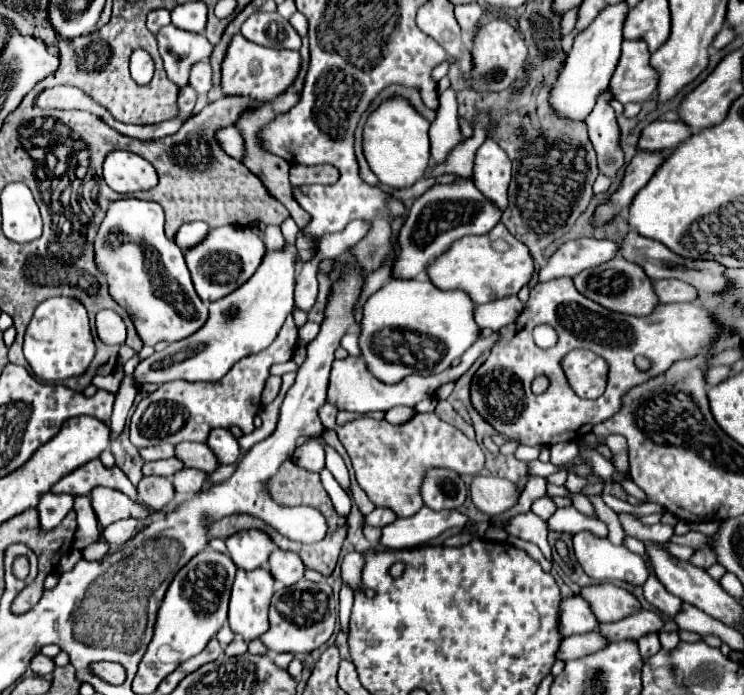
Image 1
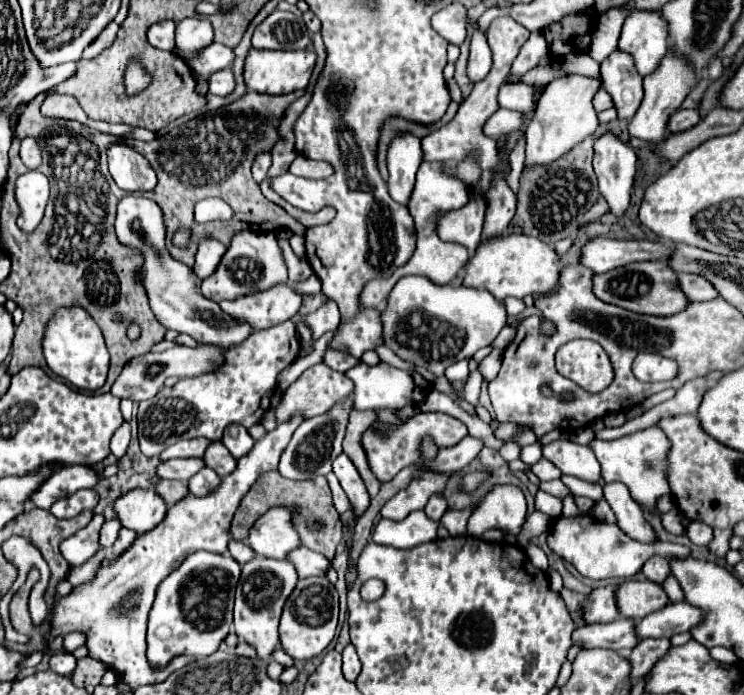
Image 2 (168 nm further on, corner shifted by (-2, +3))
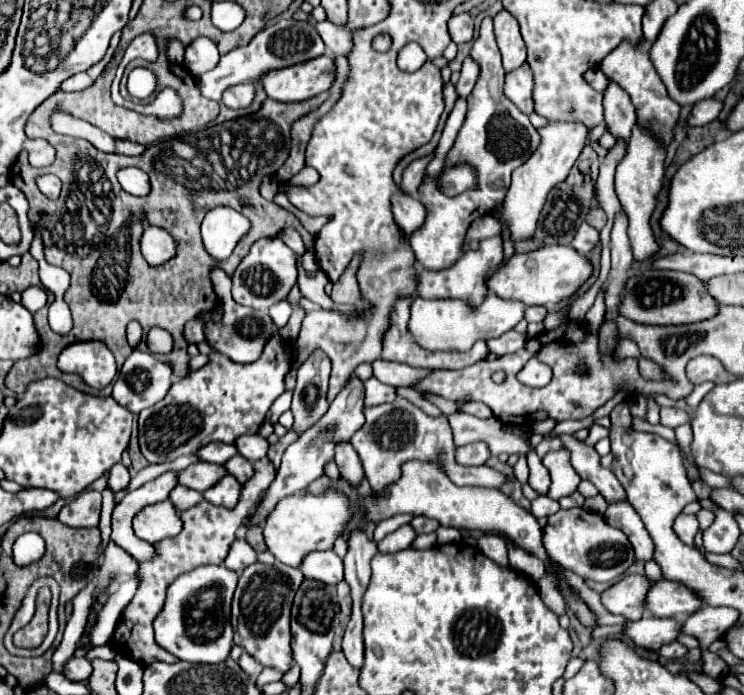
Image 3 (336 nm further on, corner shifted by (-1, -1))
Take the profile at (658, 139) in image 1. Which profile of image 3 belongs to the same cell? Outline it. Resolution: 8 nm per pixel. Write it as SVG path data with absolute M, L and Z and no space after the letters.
M713 97L699 101L699 103L691 109L691 113L689 113L689 117L687 117L687 125L689 125L689 127L701 127L701 125L711 123L711 121L719 115L721 107L723 107L723 103L717 101L717 99L713 99Z

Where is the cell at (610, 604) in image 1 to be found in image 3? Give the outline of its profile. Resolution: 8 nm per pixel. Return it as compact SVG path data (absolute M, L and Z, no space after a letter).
M659 581L649 587L645 597L645 609L653 617L685 619L689 613L701 609L701 599L675 581Z

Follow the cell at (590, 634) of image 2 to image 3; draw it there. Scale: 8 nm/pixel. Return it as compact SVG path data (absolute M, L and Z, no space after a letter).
M643 617L639 621L627 621L623 625L623 637L633 641L639 649L657 649L665 643L677 639L681 623L675 619L657 619L657 617Z

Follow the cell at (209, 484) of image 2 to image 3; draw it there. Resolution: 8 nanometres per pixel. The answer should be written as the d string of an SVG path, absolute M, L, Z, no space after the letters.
M225 475L225 479L219 479L213 487L209 487L209 491L205 491L203 497L213 505L235 507L239 499L239 489L241 485L237 483L237 479L233 479L233 475Z

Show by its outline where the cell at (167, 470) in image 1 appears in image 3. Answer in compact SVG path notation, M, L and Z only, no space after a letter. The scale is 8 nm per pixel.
M193 463L187 469L177 473L177 481L189 489L195 491L205 491L209 489L213 483L217 483L217 479L221 479L225 475L225 467L223 465L213 465L213 463Z

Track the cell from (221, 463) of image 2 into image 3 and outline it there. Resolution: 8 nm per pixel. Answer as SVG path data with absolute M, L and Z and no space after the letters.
M235 455L233 459L229 459L229 463L225 463L223 467L227 469L229 475L233 473L233 477L235 477L239 483L245 483L245 481L253 475L253 465L251 465L247 459L243 459L241 455Z

